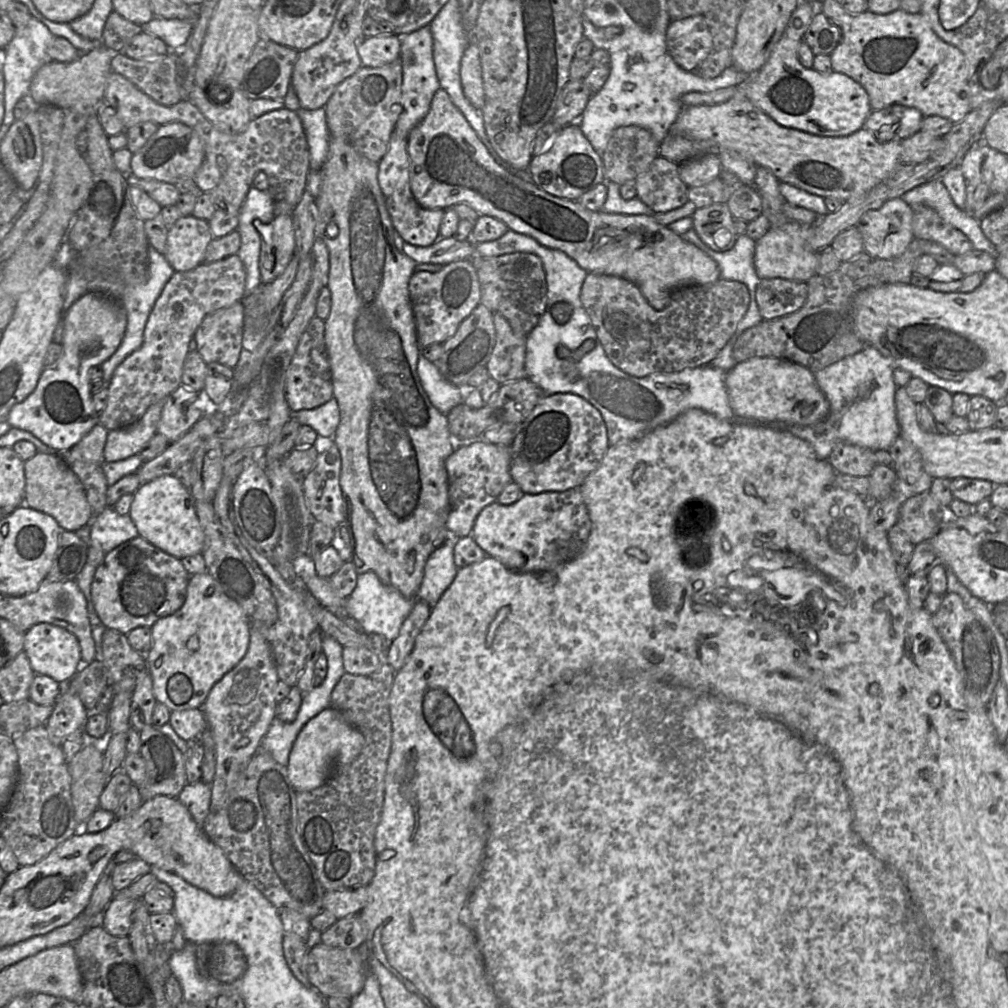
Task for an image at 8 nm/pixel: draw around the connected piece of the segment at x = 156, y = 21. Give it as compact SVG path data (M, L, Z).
M155 16L142 25L142 30L162 39L172 51L182 49L190 37L194 26L191 20L165 19Z

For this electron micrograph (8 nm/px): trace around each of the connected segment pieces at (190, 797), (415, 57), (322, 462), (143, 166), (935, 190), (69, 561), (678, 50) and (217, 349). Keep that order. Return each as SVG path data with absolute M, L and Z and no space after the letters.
M200 780L196 783L187 783L177 799L189 810L197 825L202 827L210 812L211 795L212 784Z
M426 25L409 34L398 34L398 37L401 41L400 58L403 67L403 82L400 98L402 112L396 123L395 132L398 132L400 136L408 137L411 130L428 114L432 99L441 85L433 58L433 36L430 26Z
M333 443L329 449L318 454L313 469L302 480L304 496L315 520L336 530L346 518L346 502L340 487L341 456Z
M179 122L168 123L159 126L146 144L132 155L130 173L137 178L175 184L187 177L194 178L204 156L204 143L195 130Z
M941 179L921 184L901 197L910 206L932 207L948 224L963 232L975 250L982 250L996 257L995 246L983 233L979 221L954 203Z
M61 531L46 579L53 582L75 580L87 562L88 548L75 532Z
M704 15L671 21L666 45L674 61L684 70L693 71L713 48L713 37Z
M242 301L218 309L202 320L194 339L206 364L218 362L233 369L240 358L244 330Z

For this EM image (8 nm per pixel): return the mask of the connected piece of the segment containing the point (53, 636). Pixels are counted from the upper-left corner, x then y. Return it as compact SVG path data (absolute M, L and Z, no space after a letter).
M49 623L35 624L24 633L23 651L35 675L46 675L59 684L66 684L83 665L79 642L75 635Z

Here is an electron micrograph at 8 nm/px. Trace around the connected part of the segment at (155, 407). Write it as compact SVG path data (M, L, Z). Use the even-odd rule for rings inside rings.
M164 400L151 405L134 424L108 431L104 461L115 462L139 454L144 445L157 433Z

